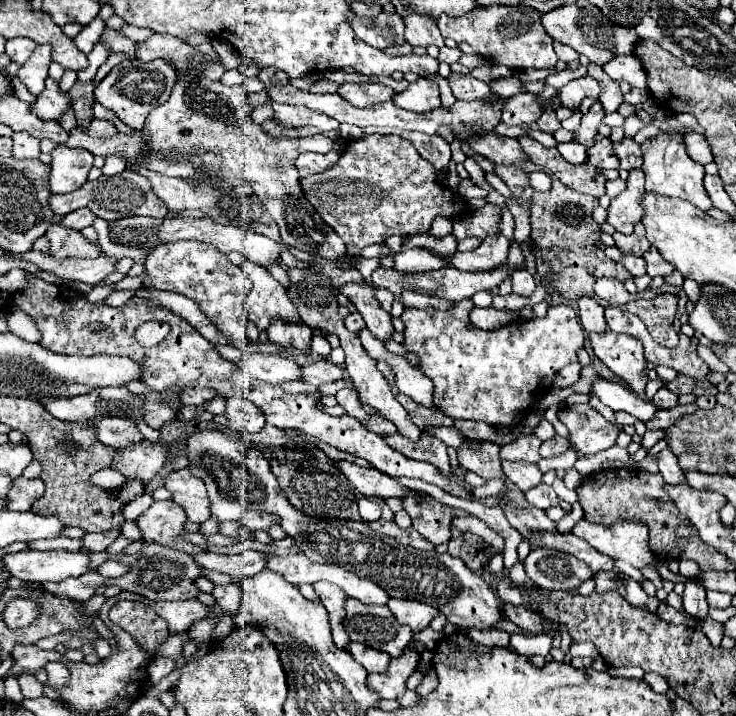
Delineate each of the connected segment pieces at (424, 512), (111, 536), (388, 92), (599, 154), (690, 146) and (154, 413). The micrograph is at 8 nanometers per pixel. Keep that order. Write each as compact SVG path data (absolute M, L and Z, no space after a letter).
M419 492L419 498L403 500L405 512L413 520L413 528L431 544L443 544L451 538L451 508Z
M119 530L85 534L85 536L83 536L83 546L85 546L85 548L91 548L93 552L103 552L103 550L107 550L107 546L109 546L117 536L121 536Z
M341 84L337 94L357 108L365 108L377 102L387 102L393 98L393 90L383 84Z
M595 136L595 144L587 148L587 164L597 166L597 168L619 170L619 160L613 152L613 142L605 136Z
M691 132L691 134L685 134L683 138L685 138L685 146L687 146L687 152L689 152L689 156L693 158L693 160L697 160L697 162L701 162L701 164L713 162L713 156L711 156L711 148L709 148L709 144L707 144L705 136Z
M145 402L145 406L143 406L143 420L145 420L145 424L149 424L155 430L159 430L161 424L171 422L175 416L177 416L177 410L169 408L167 404Z

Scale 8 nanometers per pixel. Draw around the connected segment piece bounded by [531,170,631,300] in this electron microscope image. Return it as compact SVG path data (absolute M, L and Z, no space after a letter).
M544 170L552 177L551 190L547 192L533 192L533 206L531 206L531 240L537 244L535 262L537 272L551 282L549 286L555 288L561 296L567 300L579 300L581 296L593 296L593 284L595 280L607 276L615 280L627 280L631 274L623 270L617 262L609 260L603 250L605 244L601 242L601 228L593 220L593 210L599 206L597 198L591 198L587 194L579 194L571 188L567 188L553 173Z

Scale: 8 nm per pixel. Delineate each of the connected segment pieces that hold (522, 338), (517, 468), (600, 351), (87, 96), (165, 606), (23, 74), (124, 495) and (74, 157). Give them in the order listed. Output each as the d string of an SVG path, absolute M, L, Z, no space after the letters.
M461 300L447 312L407 308L401 316L405 324L403 346L407 352L417 354L419 368L435 384L435 406L447 416L459 420L485 420L489 426L515 426L519 422L517 412L531 408L541 392L549 392L555 374L563 366L577 362L577 350L583 348L585 340L577 312L571 306L559 304L551 306L545 318L517 320L499 330L477 330L469 328L469 306L473 308L471 300Z
M503 460L503 472L507 474L507 478L517 484L519 490L529 490L539 486L543 480L543 474L539 470L537 464L529 464L529 462L507 462Z
M589 334L593 354L611 370L615 372L633 392L643 394L647 376L645 376L645 356L643 344L637 338L627 334Z
M75 82L75 86L69 90L69 98L73 102L77 124L87 128L93 120L93 82Z
M155 600L155 602L147 602L151 604L151 608L163 616L163 620L167 620L169 624L169 632L171 634L179 634L185 632L193 626L193 622L205 618L211 608L207 608L205 604L201 604L199 600L179 600L179 602L165 602L165 600Z
M41 44L35 48L33 56L29 58L29 62L25 62L19 70L19 78L23 80L23 84L27 86L27 90L37 96L43 92L45 86L45 78L47 78L47 70L51 64L51 46Z
M127 482L127 484L119 490L119 500L121 500L123 504L129 504L129 502L133 502L135 498L139 498L143 492L145 492L145 488L143 488L141 482Z
M59 144L51 152L51 192L67 194L81 188L87 182L87 174L93 168L93 154L81 148L67 148Z

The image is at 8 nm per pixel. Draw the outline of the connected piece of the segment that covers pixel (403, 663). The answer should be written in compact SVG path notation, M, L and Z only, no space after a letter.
M407 648L407 652L401 658L393 658L389 664L389 670L383 674L369 674L367 686L373 690L379 698L397 698L405 692L407 678L417 670L419 654Z

